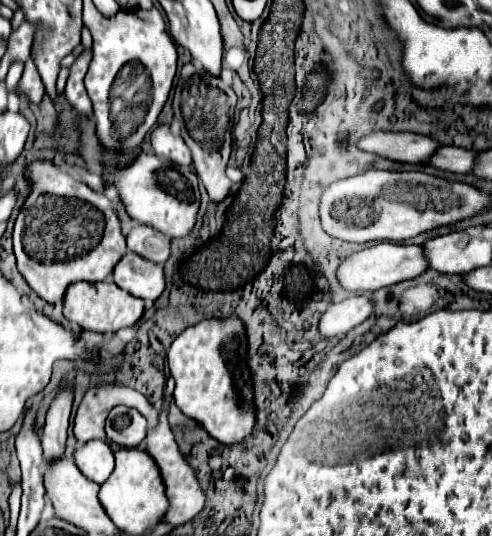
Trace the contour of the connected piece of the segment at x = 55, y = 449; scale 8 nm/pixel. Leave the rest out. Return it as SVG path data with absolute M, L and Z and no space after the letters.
M69 389L59 391L55 401L51 403L51 409L47 413L47 421L43 427L43 435L41 435L43 455L45 455L47 463L59 461L65 455L71 403L73 403L73 393Z

